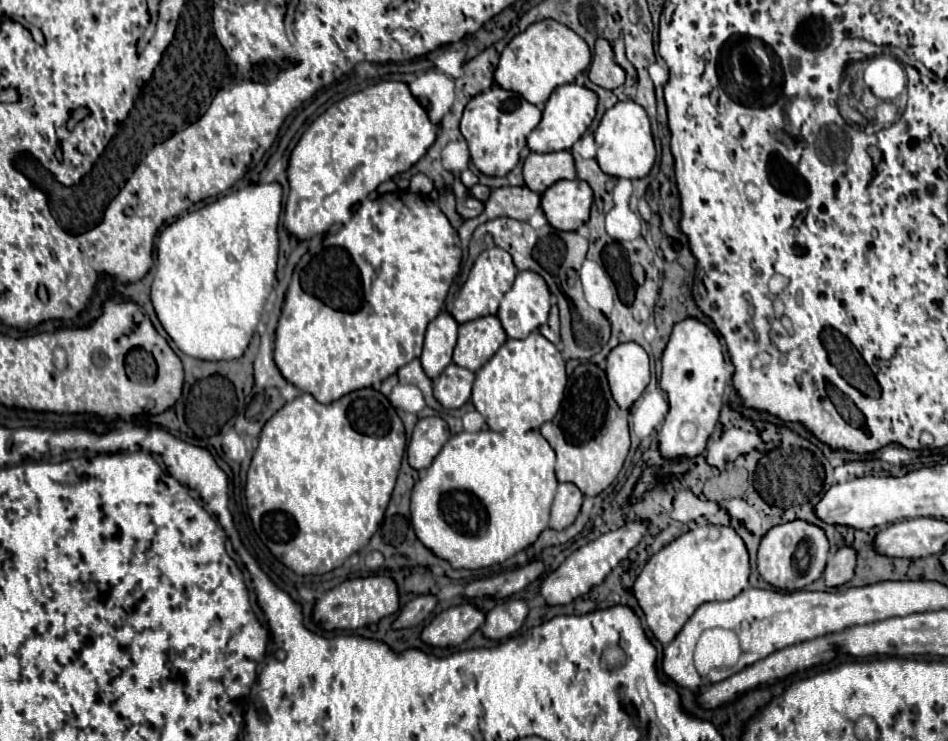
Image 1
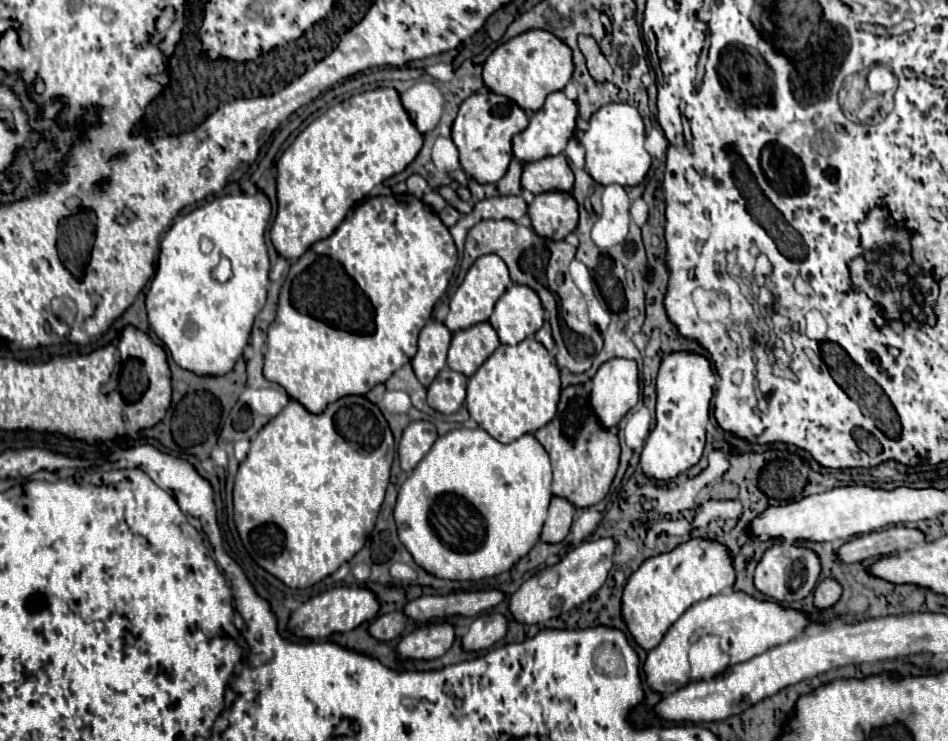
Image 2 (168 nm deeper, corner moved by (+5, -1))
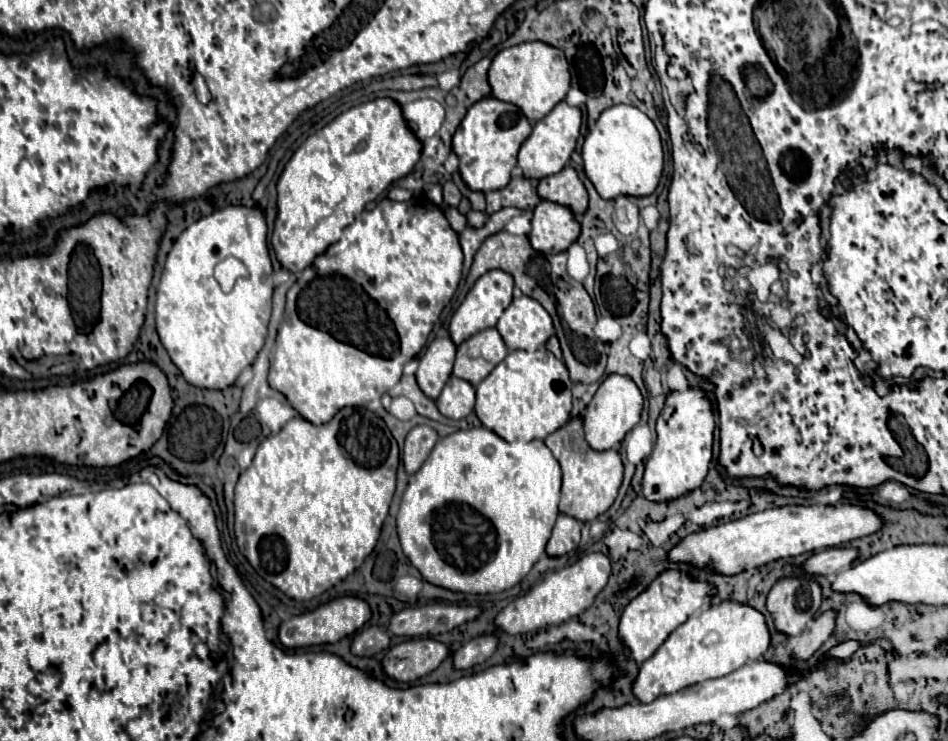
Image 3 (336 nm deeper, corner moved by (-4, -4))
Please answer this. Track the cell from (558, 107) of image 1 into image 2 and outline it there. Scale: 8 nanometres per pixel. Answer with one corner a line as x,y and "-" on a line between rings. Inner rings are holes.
562,90
558,92
552,92
544,106
530,118
530,124
524,132
516,134
514,140
512,140
512,146
514,146
514,156
520,160
520,162
534,162
534,160
540,160
544,156
556,156
556,154
562,154
568,140
572,138
574,134
574,128
576,128
576,118
578,118
578,104
574,100
570,100

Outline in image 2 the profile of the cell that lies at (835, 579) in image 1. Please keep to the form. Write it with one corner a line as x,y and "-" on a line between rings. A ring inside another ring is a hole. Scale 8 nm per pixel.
824,578
814,590
814,604
818,608
830,608
842,594
842,586
834,582
834,578

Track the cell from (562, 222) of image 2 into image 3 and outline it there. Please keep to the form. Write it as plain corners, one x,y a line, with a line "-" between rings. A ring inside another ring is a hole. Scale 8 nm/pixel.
541,201
531,217
529,241
537,253
561,253
579,237
575,215
553,201

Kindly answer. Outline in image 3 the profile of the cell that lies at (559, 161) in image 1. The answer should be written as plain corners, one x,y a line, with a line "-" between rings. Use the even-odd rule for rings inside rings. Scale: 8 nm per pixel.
565,167
551,177
543,177
537,193
541,199
569,207
575,215
583,215
587,211
587,191
573,167

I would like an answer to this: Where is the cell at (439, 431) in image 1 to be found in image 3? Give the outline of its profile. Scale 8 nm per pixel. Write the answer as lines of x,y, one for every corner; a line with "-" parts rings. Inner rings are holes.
417,425
409,431
405,439
405,447
403,447
403,465
409,475
419,471
419,467
423,465
423,461
435,447
437,439
439,439
437,431
427,425

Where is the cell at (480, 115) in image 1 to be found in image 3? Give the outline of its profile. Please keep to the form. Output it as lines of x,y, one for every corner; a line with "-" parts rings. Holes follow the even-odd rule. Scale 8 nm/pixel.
485,97
477,101
457,127
453,135
453,153
459,157
459,173
471,191
497,191
509,183
511,169
517,165
517,151
529,137
531,123
519,111
519,107

